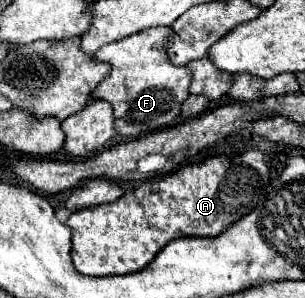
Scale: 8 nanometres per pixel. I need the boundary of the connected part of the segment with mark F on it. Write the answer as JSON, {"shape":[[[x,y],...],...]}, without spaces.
{"shape":[[[149,28],[127,36],[119,42],[111,42],[95,54],[99,62],[109,62],[113,66],[111,74],[97,86],[93,98],[107,100],[115,110],[115,128],[119,136],[139,138],[155,130],[169,128],[179,120],[181,104],[189,96],[191,70],[175,66],[167,56],[167,46],[171,42],[171,28]]]}

